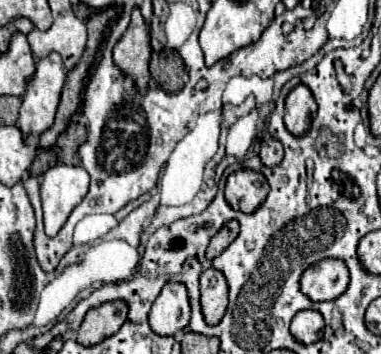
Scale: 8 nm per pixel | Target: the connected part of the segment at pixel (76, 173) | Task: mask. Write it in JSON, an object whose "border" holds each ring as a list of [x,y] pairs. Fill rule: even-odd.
{"border":[[[58,163],[42,175],[40,197],[44,211],[44,231],[48,237],[60,231],[72,209],[88,193],[88,173],[82,165]]]}

